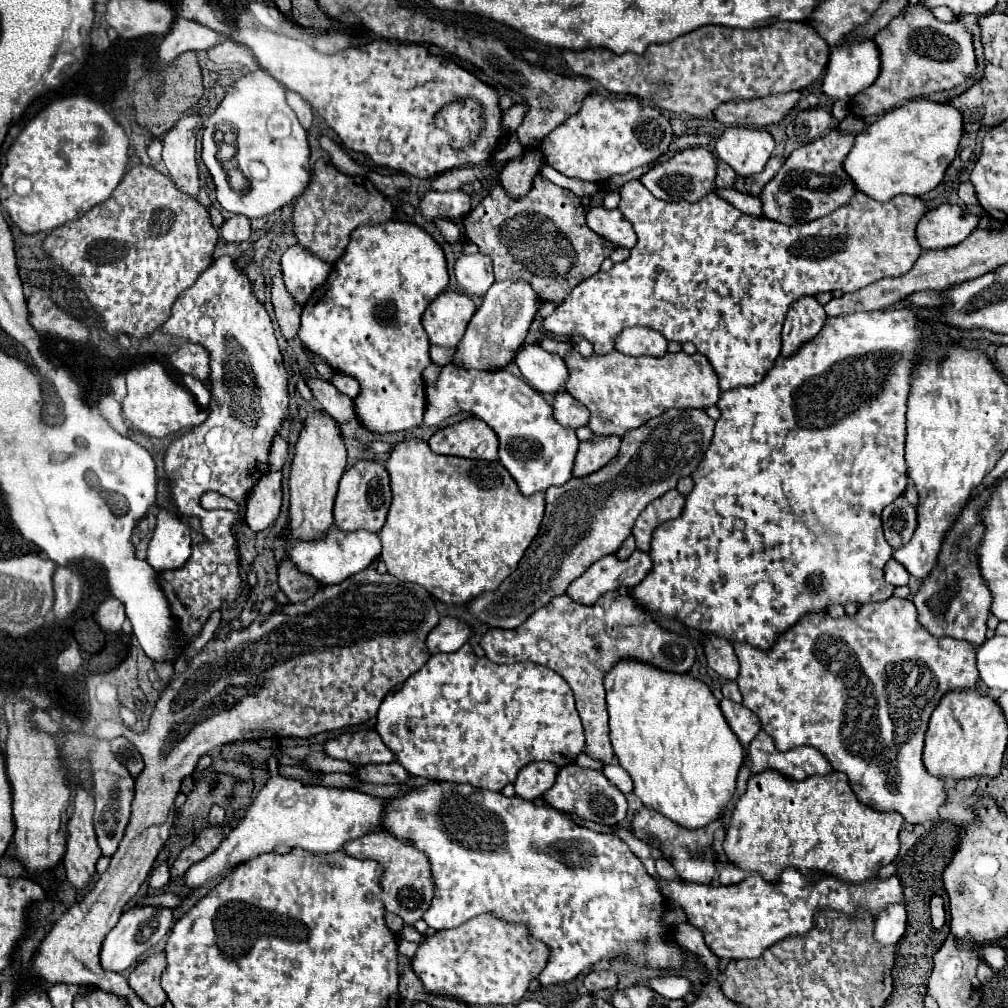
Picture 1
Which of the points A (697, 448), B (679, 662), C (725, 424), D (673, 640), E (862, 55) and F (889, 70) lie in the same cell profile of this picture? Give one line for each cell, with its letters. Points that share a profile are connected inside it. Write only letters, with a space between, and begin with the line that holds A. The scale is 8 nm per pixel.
A
B D
C
E
F

